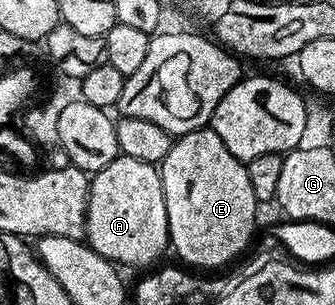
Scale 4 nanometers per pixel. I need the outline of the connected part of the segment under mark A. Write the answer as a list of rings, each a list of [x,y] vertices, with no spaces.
[[[119,155],[107,167],[92,174],[89,183],[89,213],[85,217],[84,240],[99,255],[118,266],[149,265],[161,257],[164,249],[170,248],[167,203],[163,199],[163,183],[156,164],[148,165],[141,157]]]

